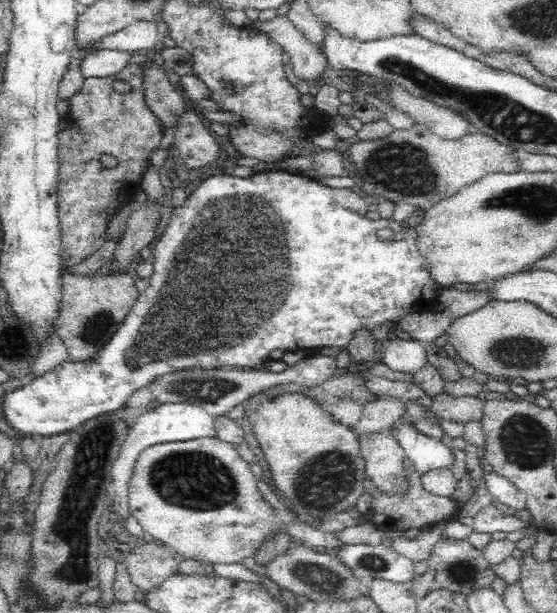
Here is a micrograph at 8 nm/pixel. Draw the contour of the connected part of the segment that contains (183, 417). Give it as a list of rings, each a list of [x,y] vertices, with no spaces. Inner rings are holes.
[[[165,402],[154,404],[147,412],[139,415],[133,426],[129,429],[127,438],[123,442],[119,457],[115,460],[112,468],[112,482],[114,487],[114,497],[112,501],[113,511],[119,515],[123,521],[127,522],[131,516],[128,506],[128,482],[131,478],[131,470],[135,460],[139,457],[139,452],[155,444],[166,442],[185,442],[198,438],[213,438],[217,436],[214,417],[203,407],[189,403]]]

